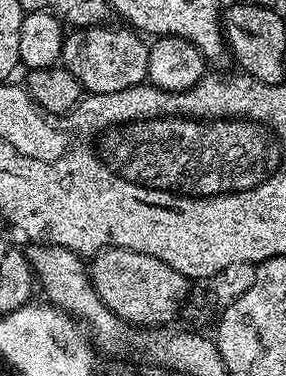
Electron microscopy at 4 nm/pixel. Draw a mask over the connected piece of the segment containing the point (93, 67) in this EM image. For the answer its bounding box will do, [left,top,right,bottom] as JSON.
[60,24,149,94]

